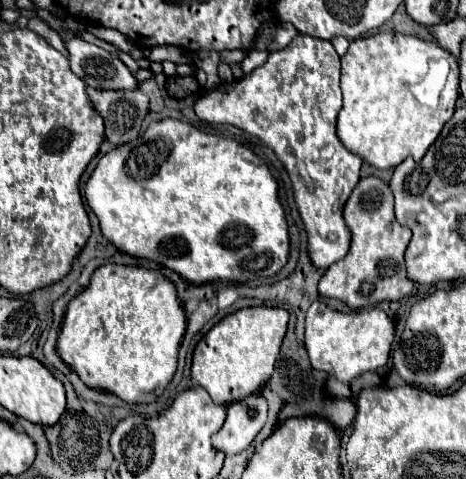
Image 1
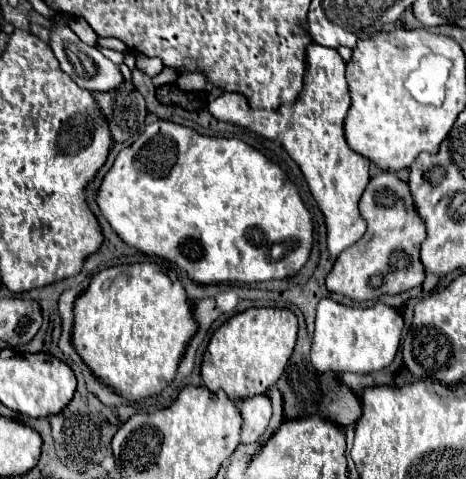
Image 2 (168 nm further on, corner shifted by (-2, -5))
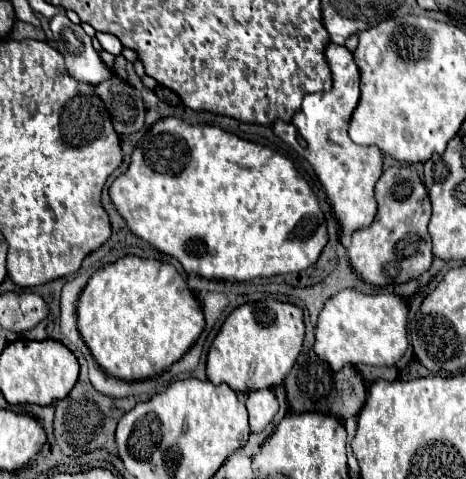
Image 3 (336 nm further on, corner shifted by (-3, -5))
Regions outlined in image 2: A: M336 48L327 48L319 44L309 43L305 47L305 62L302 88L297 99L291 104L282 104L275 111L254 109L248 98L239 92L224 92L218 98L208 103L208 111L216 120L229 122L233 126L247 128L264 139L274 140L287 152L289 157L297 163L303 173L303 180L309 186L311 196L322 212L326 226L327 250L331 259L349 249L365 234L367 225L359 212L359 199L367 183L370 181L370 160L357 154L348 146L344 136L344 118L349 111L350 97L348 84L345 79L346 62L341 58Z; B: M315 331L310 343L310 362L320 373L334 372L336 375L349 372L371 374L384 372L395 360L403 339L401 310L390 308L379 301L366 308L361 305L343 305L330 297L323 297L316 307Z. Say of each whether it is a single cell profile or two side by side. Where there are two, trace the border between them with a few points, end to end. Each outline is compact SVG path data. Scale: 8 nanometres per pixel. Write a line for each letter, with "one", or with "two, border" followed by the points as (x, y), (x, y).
A: one
B: one

